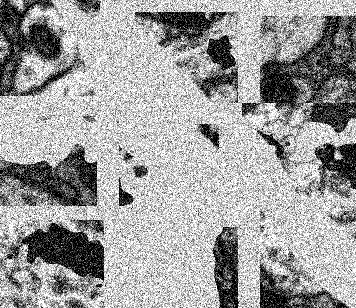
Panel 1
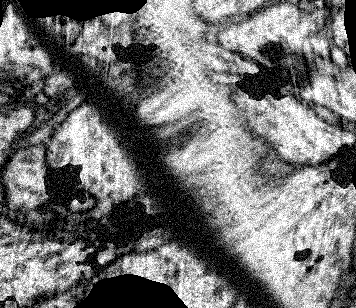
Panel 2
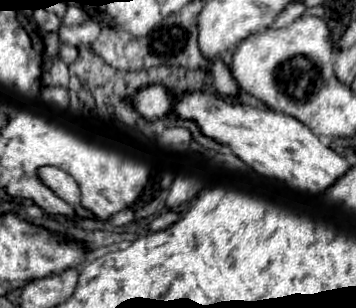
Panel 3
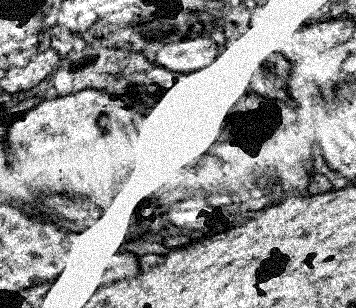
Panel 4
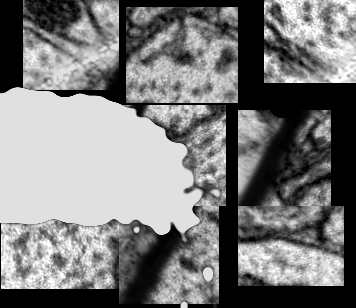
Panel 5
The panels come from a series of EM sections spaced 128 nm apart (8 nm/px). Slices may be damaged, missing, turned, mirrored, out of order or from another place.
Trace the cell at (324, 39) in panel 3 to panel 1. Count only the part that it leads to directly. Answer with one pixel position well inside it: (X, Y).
(51, 39)

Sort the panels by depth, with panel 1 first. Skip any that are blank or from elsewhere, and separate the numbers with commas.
1, 5, 3, 2, 4

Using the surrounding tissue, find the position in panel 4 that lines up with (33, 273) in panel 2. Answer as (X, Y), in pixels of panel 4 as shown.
(9, 259)

